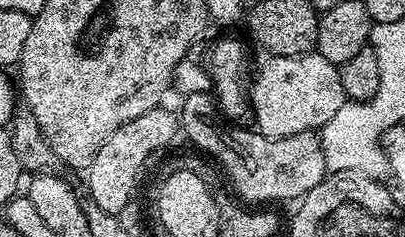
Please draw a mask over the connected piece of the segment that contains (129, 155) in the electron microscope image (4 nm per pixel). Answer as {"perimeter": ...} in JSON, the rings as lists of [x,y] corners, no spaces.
{"perimeter":[[[158,108],[143,112],[143,116],[135,116],[135,120],[127,120],[123,128],[111,132],[107,140],[103,140],[103,148],[95,152],[91,164],[87,168],[89,174],[88,197],[103,212],[117,214],[128,202],[134,201],[133,189],[137,186],[137,177],[145,166],[145,161],[156,150],[161,150],[176,134],[179,134],[179,118],[166,108]]]}

